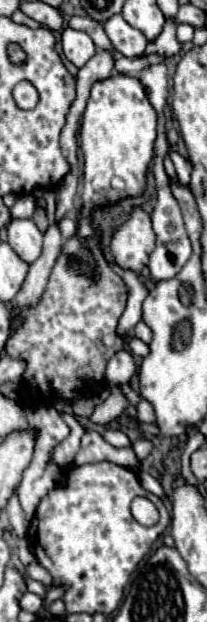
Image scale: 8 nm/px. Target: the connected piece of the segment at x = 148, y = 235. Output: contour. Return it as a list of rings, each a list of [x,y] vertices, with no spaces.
[[[135,209],[129,221],[125,221],[125,225],[117,229],[111,241],[111,253],[119,267],[141,273],[153,249],[155,233],[151,227],[151,217],[143,209]]]

